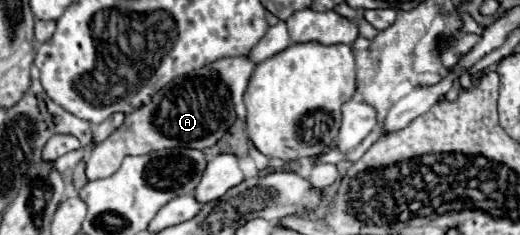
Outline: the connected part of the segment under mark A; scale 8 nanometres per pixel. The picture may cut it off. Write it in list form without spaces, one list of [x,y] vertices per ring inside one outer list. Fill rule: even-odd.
[[[247,56],[221,58],[213,64],[207,64],[205,68],[193,70],[189,76],[173,80],[161,88],[161,92],[155,92],[149,104],[137,108],[137,112],[131,112],[121,128],[95,146],[87,160],[87,178],[99,180],[115,174],[123,158],[129,154],[149,154],[153,150],[165,148],[203,150],[213,146],[235,122],[235,106],[243,102],[243,92],[253,66],[255,64]]]

